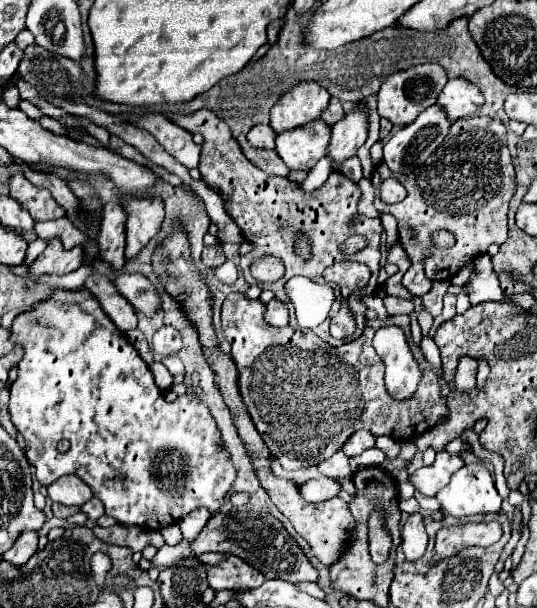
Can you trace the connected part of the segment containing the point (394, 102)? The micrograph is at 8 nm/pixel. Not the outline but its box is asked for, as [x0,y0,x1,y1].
[377,64,447,126]

